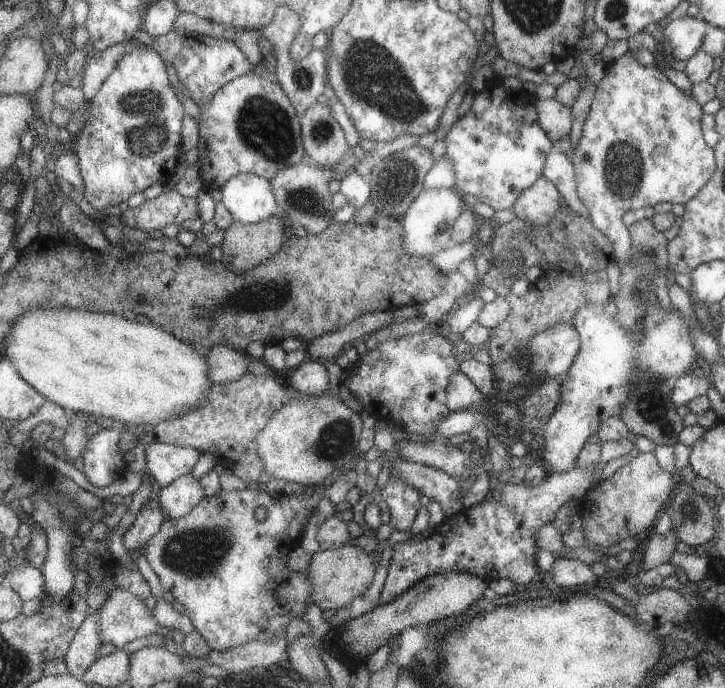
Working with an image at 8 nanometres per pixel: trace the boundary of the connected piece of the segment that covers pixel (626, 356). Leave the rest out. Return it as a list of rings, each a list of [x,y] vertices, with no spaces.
[[[608,299],[599,306],[581,306],[569,322],[577,331],[580,346],[562,379],[555,410],[540,431],[544,472],[567,472],[575,467],[581,446],[593,439],[600,422],[619,416],[627,400],[627,386],[639,370],[649,370],[653,378],[673,378],[698,364],[689,326],[671,305],[664,310],[658,303],[653,304],[645,312],[642,334],[628,334],[613,320],[613,314],[615,306]]]

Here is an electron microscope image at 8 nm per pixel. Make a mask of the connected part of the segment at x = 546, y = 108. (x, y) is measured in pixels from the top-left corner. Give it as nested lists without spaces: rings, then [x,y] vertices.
[[[538,97],[531,102],[531,106],[537,112],[537,124],[550,141],[568,136],[571,124],[569,107],[559,104],[554,98]]]

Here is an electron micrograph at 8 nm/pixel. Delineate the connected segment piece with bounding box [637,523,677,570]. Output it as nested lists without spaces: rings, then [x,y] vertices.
[[[675,527],[665,532],[665,534],[653,534],[647,541],[647,546],[643,550],[643,556],[641,556],[641,564],[637,568],[641,570],[651,570],[660,564],[668,562],[671,558],[671,554],[675,551],[677,546],[677,538],[675,538]]]

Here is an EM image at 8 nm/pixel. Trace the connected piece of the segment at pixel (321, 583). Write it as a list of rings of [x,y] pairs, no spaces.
[[[347,543],[336,549],[320,549],[311,555],[309,568],[306,570],[314,587],[313,604],[319,606],[322,611],[347,606],[355,596],[361,596],[369,588],[375,569],[363,548],[355,545]]]

